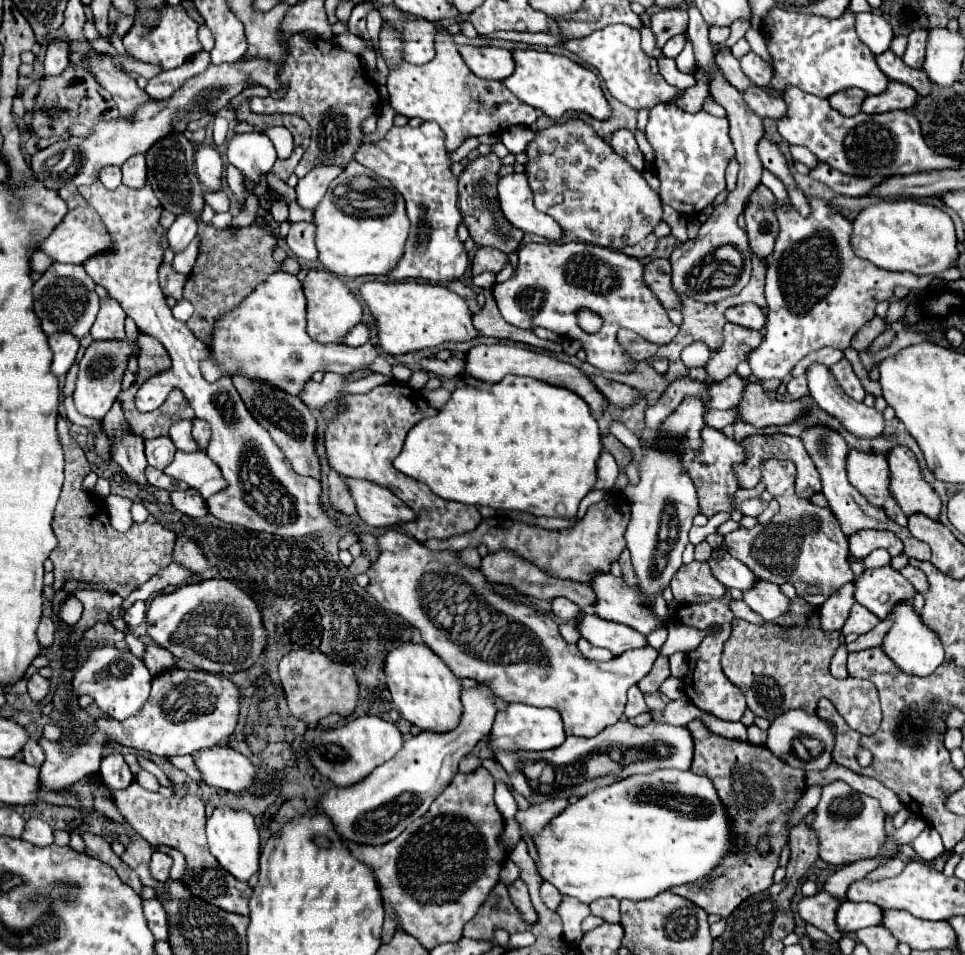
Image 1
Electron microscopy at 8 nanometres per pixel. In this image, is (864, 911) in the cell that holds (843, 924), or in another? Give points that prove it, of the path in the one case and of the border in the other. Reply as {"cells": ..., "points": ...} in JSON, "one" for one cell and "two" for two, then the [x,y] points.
{"cells":"one","points":[[850,913]]}

